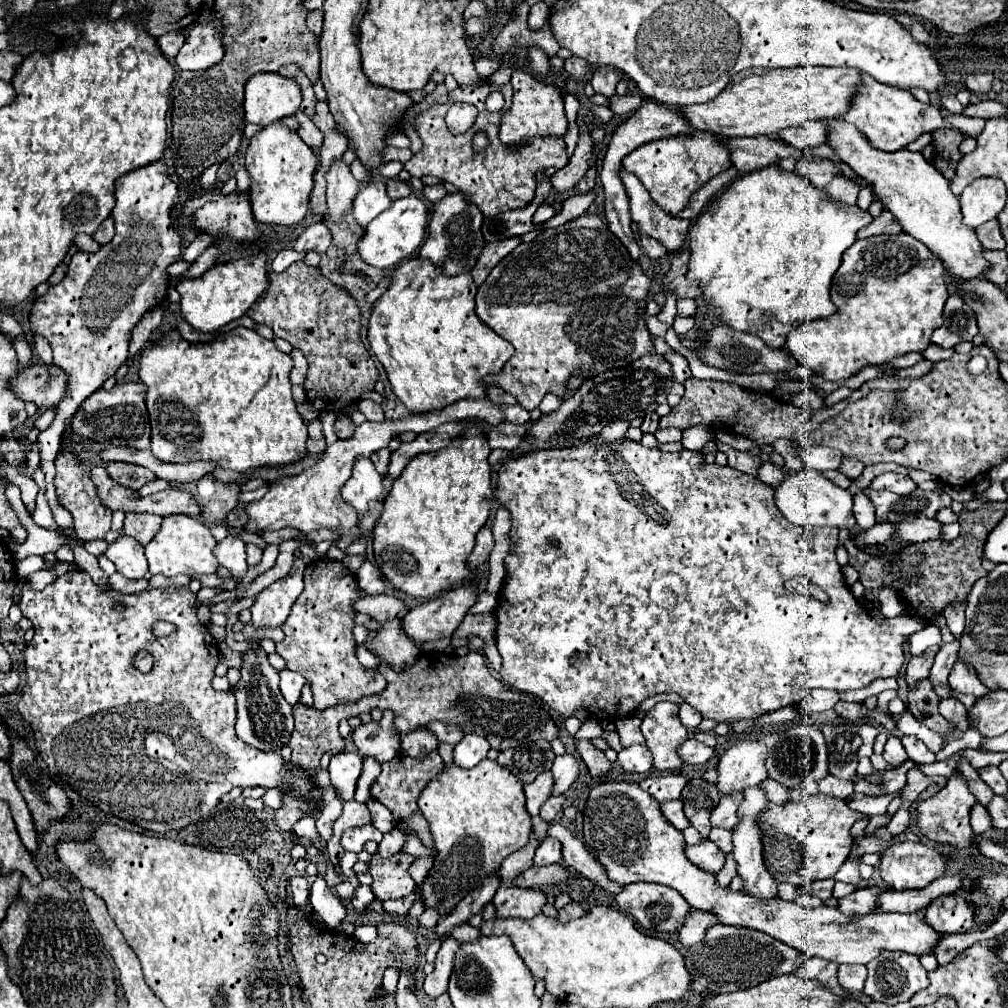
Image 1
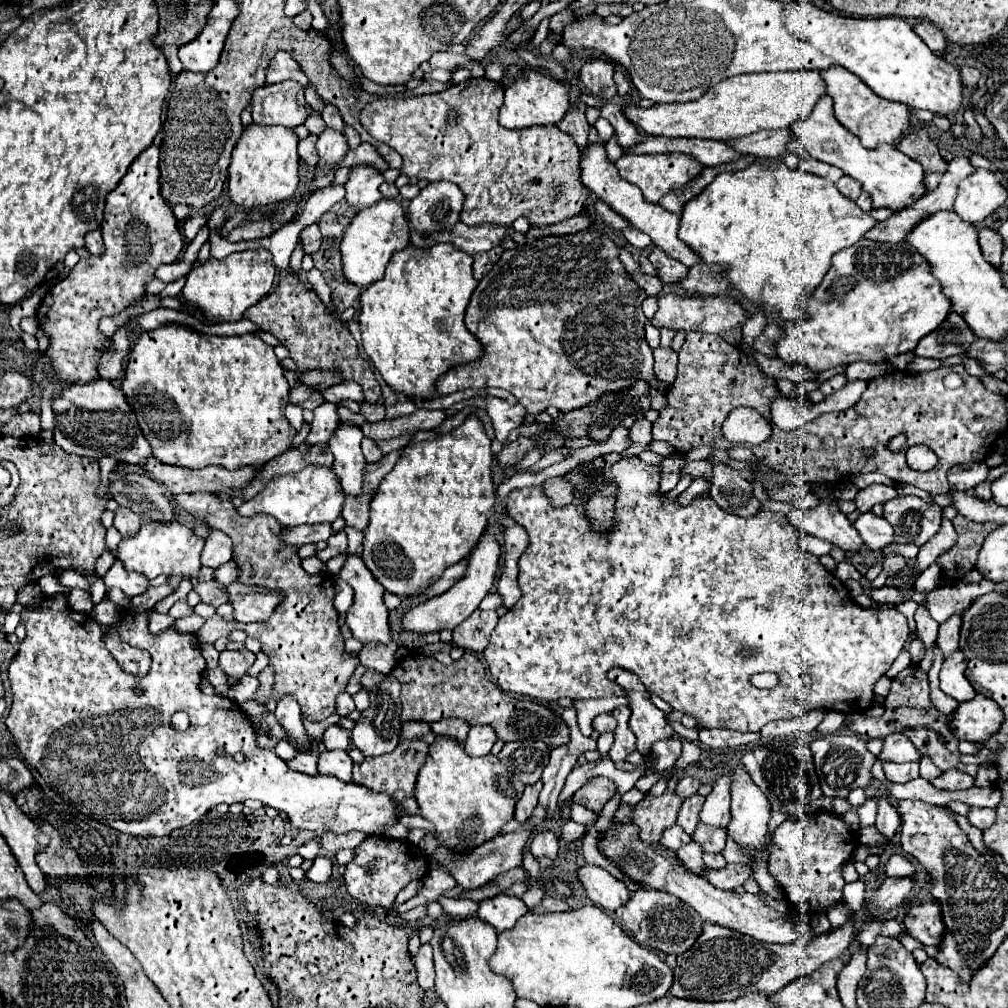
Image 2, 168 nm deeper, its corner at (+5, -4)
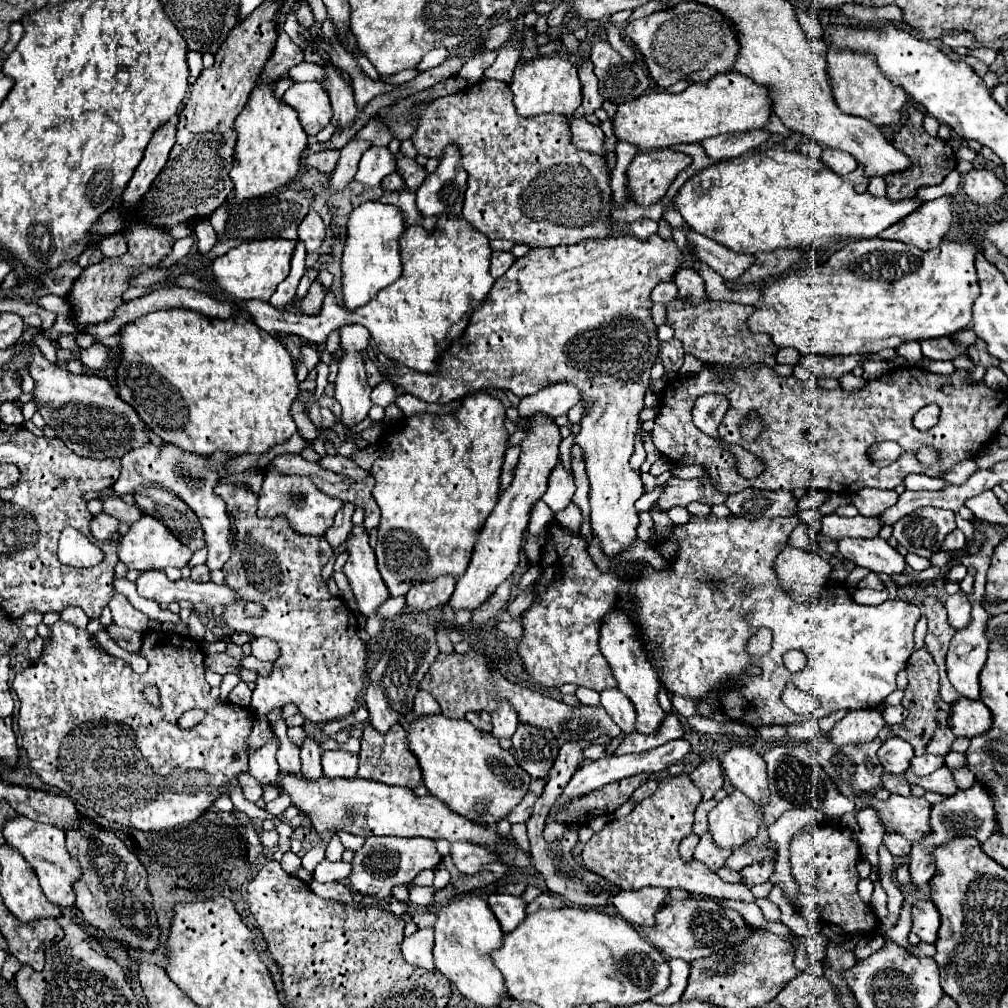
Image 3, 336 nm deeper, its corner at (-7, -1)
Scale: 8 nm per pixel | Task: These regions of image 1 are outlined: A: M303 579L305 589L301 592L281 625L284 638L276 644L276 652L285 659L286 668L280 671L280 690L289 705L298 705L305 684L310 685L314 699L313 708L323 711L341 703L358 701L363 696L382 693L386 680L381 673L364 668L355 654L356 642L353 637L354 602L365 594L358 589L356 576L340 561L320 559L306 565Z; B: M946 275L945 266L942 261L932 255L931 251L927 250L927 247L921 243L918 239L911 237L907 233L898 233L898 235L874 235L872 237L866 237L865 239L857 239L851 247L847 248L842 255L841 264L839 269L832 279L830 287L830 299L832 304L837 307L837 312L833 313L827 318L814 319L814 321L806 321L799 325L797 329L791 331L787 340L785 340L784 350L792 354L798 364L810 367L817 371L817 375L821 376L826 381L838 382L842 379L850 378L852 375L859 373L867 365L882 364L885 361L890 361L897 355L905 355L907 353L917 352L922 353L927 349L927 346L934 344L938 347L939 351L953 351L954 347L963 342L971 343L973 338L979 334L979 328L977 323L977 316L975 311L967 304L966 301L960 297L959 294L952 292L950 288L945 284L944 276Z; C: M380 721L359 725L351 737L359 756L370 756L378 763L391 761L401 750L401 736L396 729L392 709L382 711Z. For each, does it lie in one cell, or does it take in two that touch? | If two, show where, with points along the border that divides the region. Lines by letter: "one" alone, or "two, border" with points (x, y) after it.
A: two, border (285, 668), (297, 671), (305, 679), (306, 683)
B: two, border (952, 292), (944, 302), (942, 322), (930, 334), (929, 340), (931, 343)
C: one

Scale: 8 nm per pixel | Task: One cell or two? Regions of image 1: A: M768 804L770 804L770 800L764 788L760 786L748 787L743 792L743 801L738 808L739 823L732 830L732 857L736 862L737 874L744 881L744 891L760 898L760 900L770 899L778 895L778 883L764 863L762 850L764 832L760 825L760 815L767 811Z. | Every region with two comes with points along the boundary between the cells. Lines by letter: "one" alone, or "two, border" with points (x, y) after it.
A: one

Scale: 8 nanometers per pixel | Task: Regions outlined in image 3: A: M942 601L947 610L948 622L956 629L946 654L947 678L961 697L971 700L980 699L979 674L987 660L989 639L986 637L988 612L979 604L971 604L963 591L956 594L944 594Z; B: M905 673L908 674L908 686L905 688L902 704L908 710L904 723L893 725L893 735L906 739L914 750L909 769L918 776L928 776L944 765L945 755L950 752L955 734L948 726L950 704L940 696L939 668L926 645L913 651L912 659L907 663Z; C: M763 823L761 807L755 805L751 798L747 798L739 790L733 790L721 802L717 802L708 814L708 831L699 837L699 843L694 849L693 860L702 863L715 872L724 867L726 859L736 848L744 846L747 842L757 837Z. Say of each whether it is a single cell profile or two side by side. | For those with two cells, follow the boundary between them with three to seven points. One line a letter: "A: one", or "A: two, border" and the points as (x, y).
A: two, border (971, 604), (968, 623), (956, 631)
B: two, border (915, 756), (924, 753), (944, 756)
C: two, border (709, 830), (710, 840), (718, 848), (731, 852)

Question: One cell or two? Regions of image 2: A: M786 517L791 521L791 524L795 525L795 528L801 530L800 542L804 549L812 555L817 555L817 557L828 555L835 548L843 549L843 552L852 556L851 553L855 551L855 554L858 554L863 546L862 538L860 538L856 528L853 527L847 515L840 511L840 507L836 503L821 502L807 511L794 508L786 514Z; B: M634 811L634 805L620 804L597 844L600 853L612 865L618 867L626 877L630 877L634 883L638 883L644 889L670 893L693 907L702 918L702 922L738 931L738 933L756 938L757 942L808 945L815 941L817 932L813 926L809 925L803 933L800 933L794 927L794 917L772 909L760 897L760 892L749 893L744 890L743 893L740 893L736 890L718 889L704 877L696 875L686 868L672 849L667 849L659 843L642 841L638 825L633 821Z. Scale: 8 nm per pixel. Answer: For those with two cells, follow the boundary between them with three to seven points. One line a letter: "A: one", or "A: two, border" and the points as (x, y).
A: two, border (802, 533), (808, 532), (818, 538), (831, 541), (837, 547)
B: one

